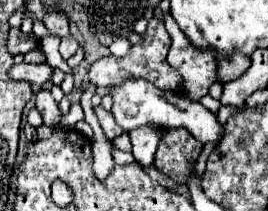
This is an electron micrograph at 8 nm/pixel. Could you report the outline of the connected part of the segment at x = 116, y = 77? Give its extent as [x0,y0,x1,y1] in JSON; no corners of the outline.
[88,17,180,91]

